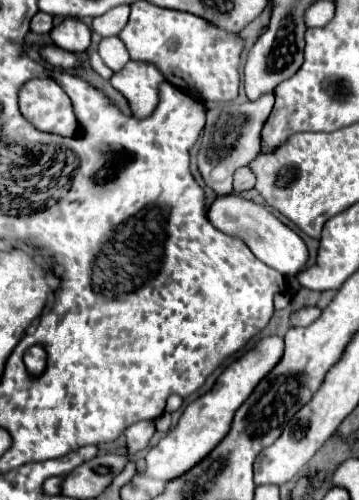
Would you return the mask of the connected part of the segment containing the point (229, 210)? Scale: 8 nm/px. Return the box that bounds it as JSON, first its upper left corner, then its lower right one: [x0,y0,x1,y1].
[207,192,309,276]

